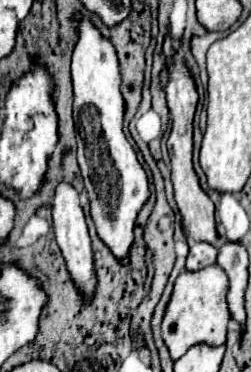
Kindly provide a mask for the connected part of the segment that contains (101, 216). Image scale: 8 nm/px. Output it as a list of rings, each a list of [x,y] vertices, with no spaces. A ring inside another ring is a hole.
[[[78,18],[78,32],[80,40],[72,54],[78,166],[90,198],[90,214],[96,224],[96,232],[110,248],[114,258],[126,266],[130,262],[138,212],[150,198],[148,176],[122,130],[124,100],[120,94],[120,68],[116,50],[106,38],[102,38],[90,20]]]

